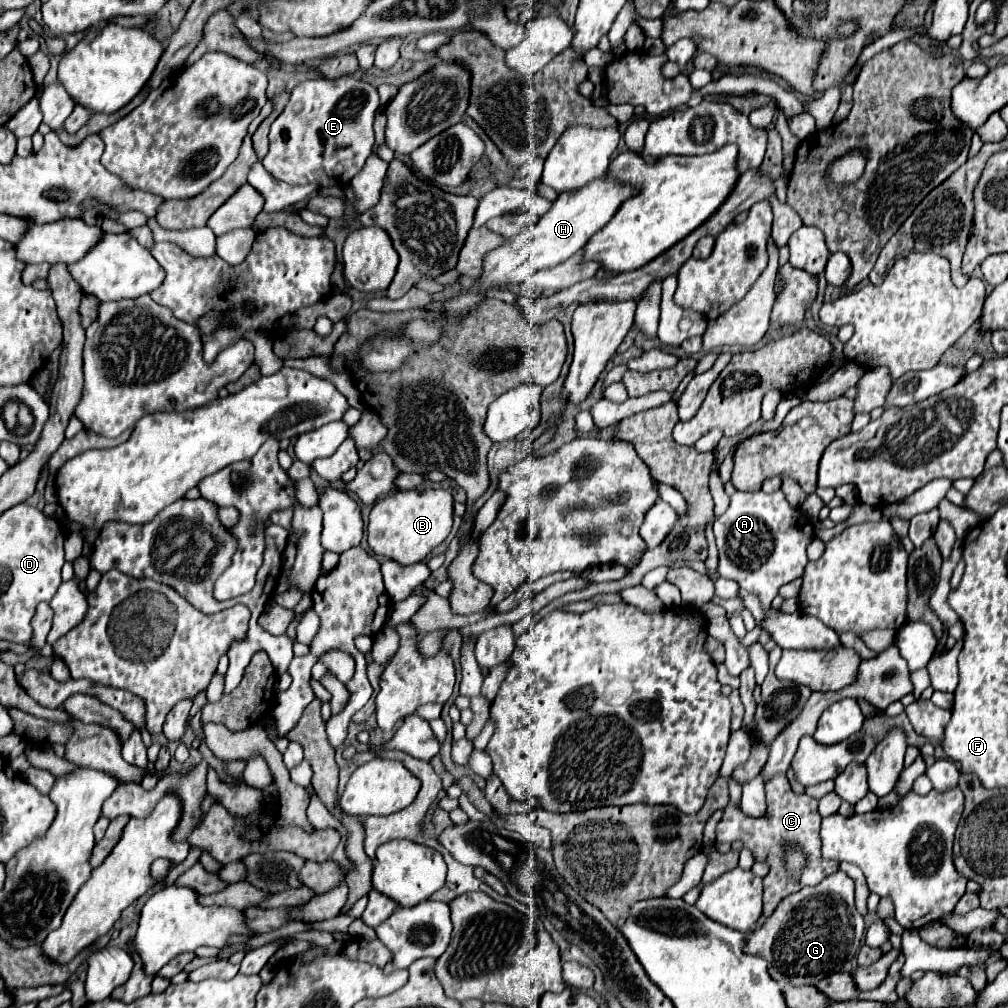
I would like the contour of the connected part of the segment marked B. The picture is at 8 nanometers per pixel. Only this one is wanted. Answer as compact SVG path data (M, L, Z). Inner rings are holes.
M396 490L380 498L370 512L366 526L368 548L376 556L386 556L400 566L422 562L452 530L454 500L448 490Z

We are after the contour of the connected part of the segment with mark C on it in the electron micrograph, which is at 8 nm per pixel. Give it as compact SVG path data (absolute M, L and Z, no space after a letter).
M786 774L774 776L766 782L766 800L768 800L768 816L766 818L750 818L746 816L740 806L728 802L724 808L722 820L716 826L716 842L734 842L742 840L746 848L750 848L758 862L770 864L770 874L764 878L764 912L776 908L780 898L788 896L786 892L800 890L796 880L792 876L784 876L784 858L780 858L780 848L784 844L796 844L804 850L808 868L814 866L814 870L822 870L824 876L835 872L834 862L825 860L820 856L820 820L818 814L818 800L806 796L806 794L794 794Z

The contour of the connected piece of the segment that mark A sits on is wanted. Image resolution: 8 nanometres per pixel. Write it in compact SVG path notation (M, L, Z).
M782 490L766 494L736 492L730 508L714 520L714 536L718 544L718 574L738 582L740 588L756 592L762 606L768 608L780 586L802 578L808 564L806 548L814 538L814 526L800 508L792 508Z

